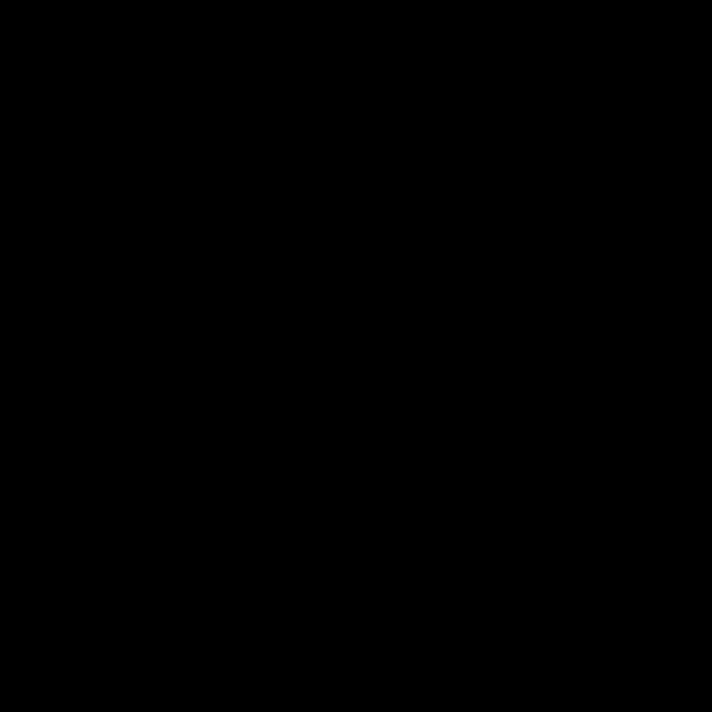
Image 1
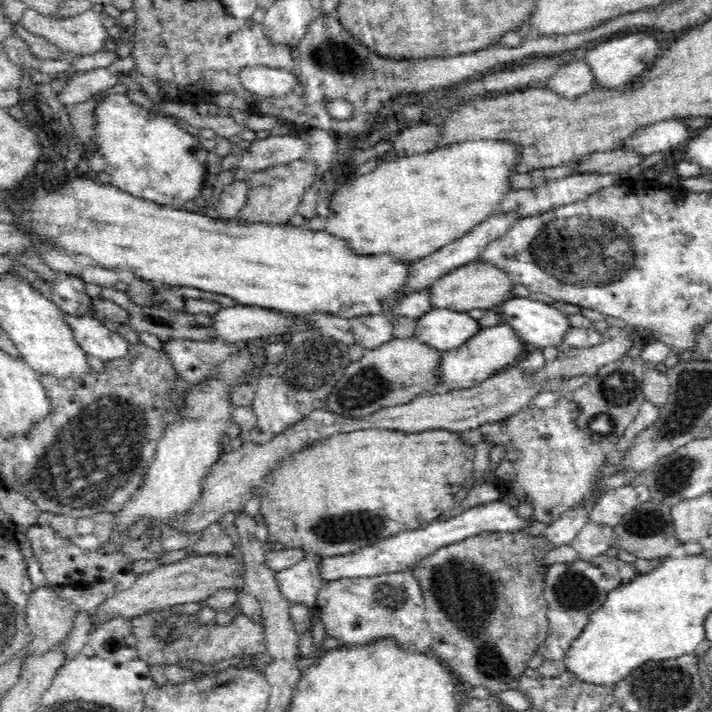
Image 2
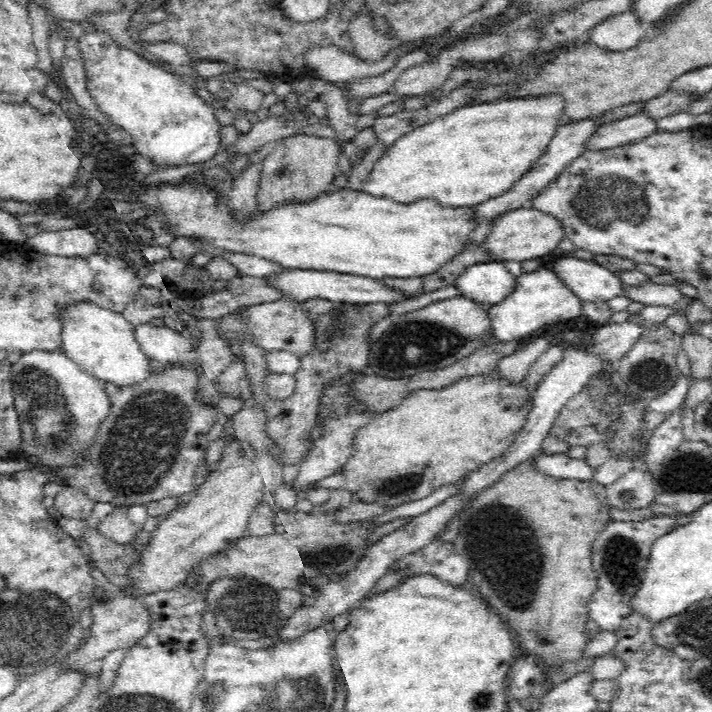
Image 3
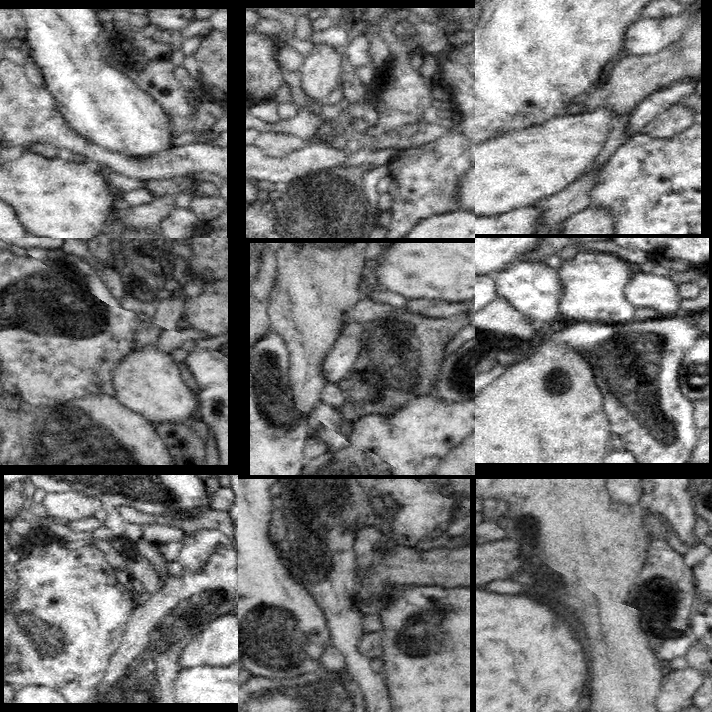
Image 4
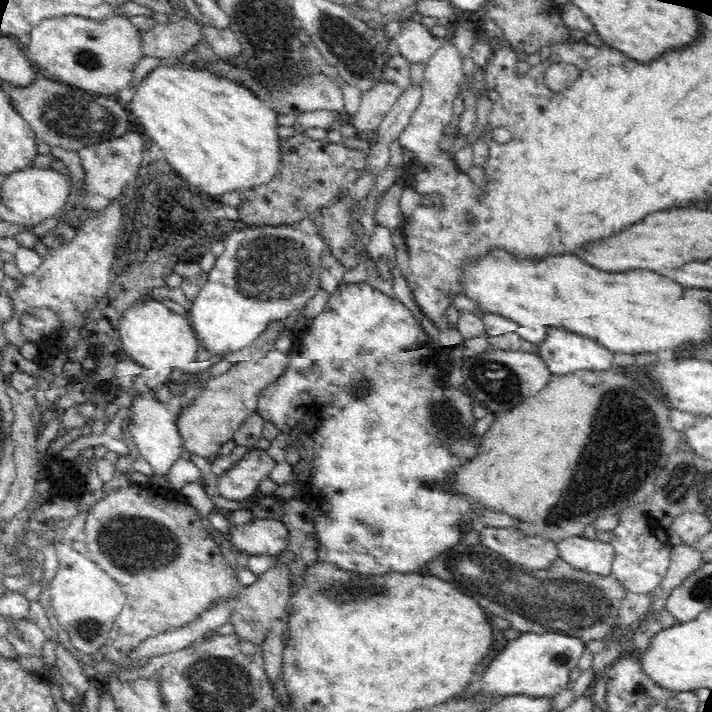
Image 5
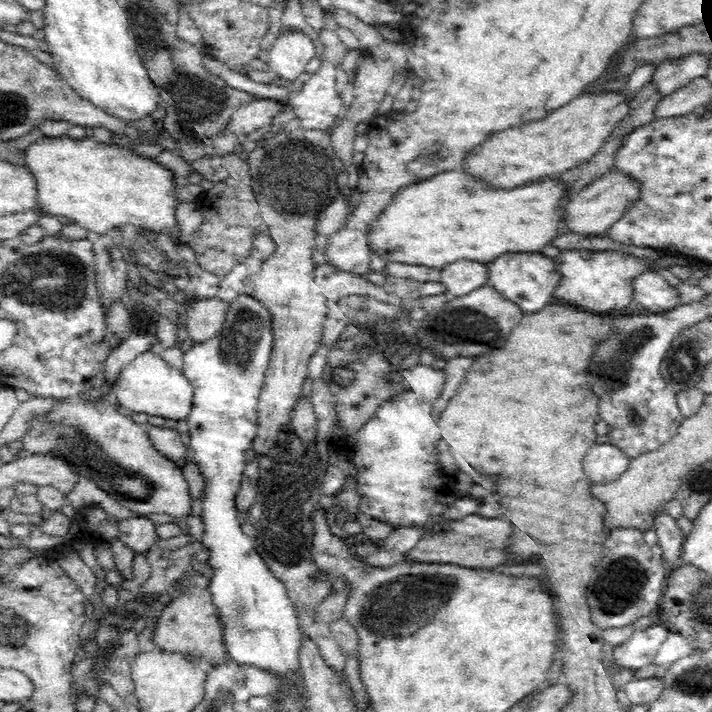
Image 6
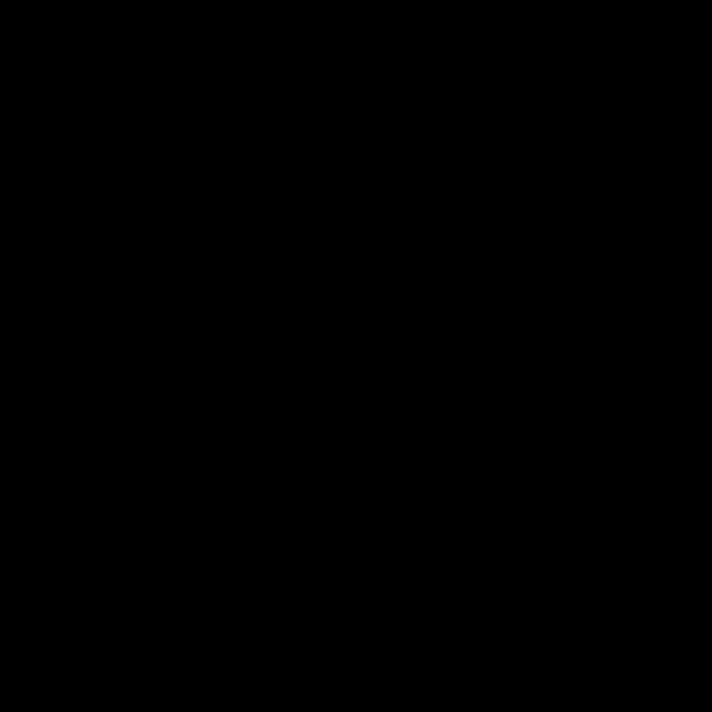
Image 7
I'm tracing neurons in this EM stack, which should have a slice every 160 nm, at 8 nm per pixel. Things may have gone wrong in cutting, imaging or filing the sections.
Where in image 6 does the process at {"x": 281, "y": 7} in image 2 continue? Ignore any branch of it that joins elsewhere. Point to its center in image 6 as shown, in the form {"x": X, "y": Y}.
{"x": 293, "y": 50}

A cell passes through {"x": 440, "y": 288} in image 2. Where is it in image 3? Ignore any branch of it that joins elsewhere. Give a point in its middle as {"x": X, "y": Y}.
{"x": 525, "y": 234}

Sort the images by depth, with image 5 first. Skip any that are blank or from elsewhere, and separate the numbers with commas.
5, 6, 4, 3, 2

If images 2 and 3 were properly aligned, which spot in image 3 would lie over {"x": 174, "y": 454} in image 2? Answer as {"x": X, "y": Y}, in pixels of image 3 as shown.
{"x": 220, "y": 442}

